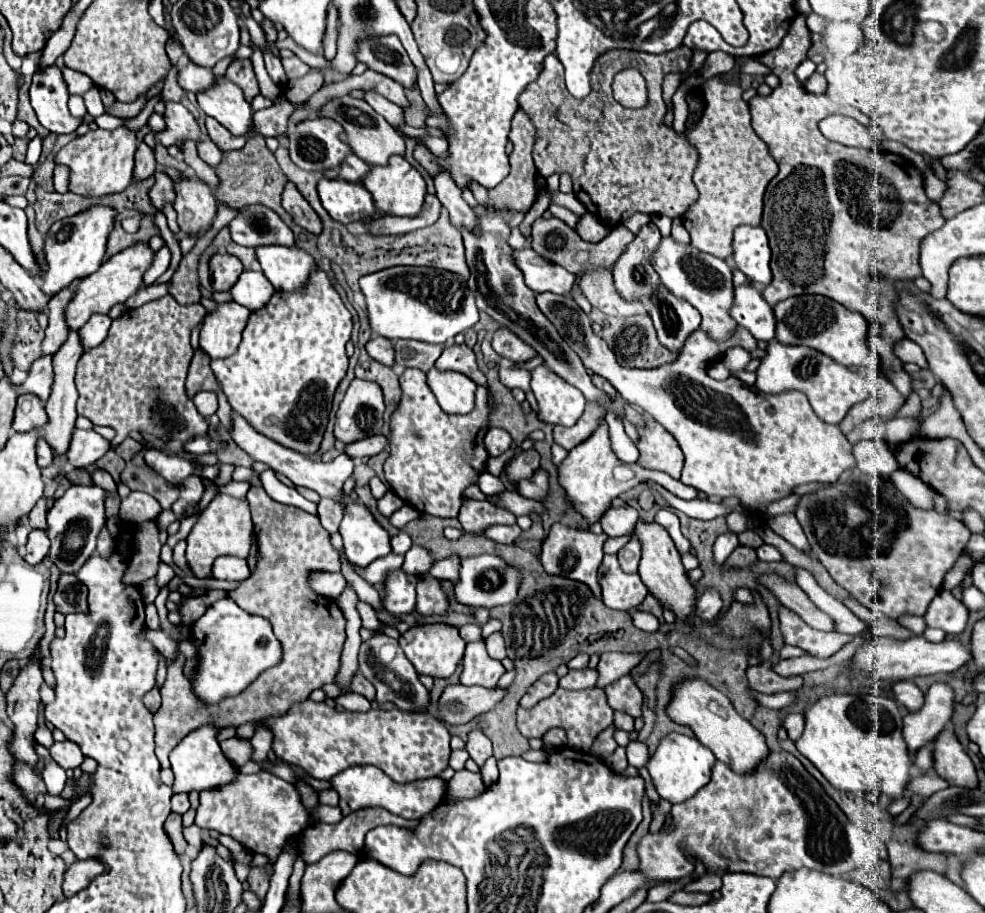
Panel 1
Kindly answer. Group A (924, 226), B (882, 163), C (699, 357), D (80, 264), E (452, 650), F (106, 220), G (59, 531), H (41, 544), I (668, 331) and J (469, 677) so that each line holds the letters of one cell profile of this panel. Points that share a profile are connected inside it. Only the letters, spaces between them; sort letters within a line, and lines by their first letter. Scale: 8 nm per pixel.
A B
C
D F
E
G
H
I
J

